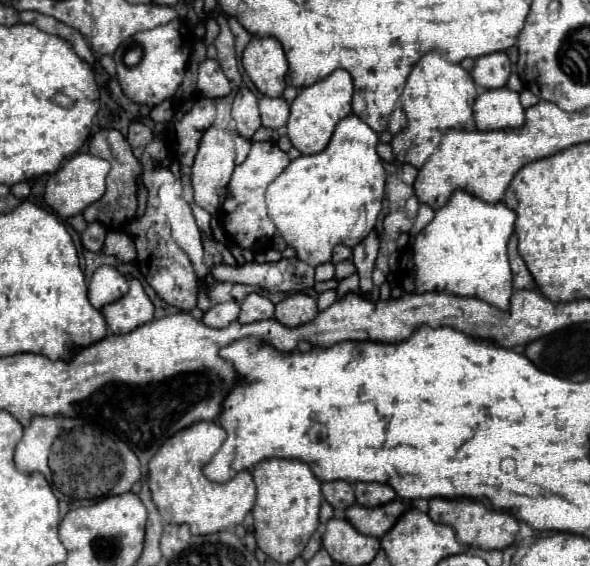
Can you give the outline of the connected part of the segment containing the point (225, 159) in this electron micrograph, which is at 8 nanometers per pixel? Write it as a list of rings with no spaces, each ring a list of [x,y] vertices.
[[[212,126],[212,128],[208,128],[204,132],[198,154],[196,154],[196,160],[194,160],[194,166],[192,166],[192,186],[194,186],[196,204],[202,206],[204,210],[208,210],[210,214],[216,214],[220,210],[222,192],[228,186],[228,180],[230,180],[230,176],[232,176],[232,172],[236,168],[234,166],[234,156],[236,156],[234,138],[232,138],[230,130]]]

